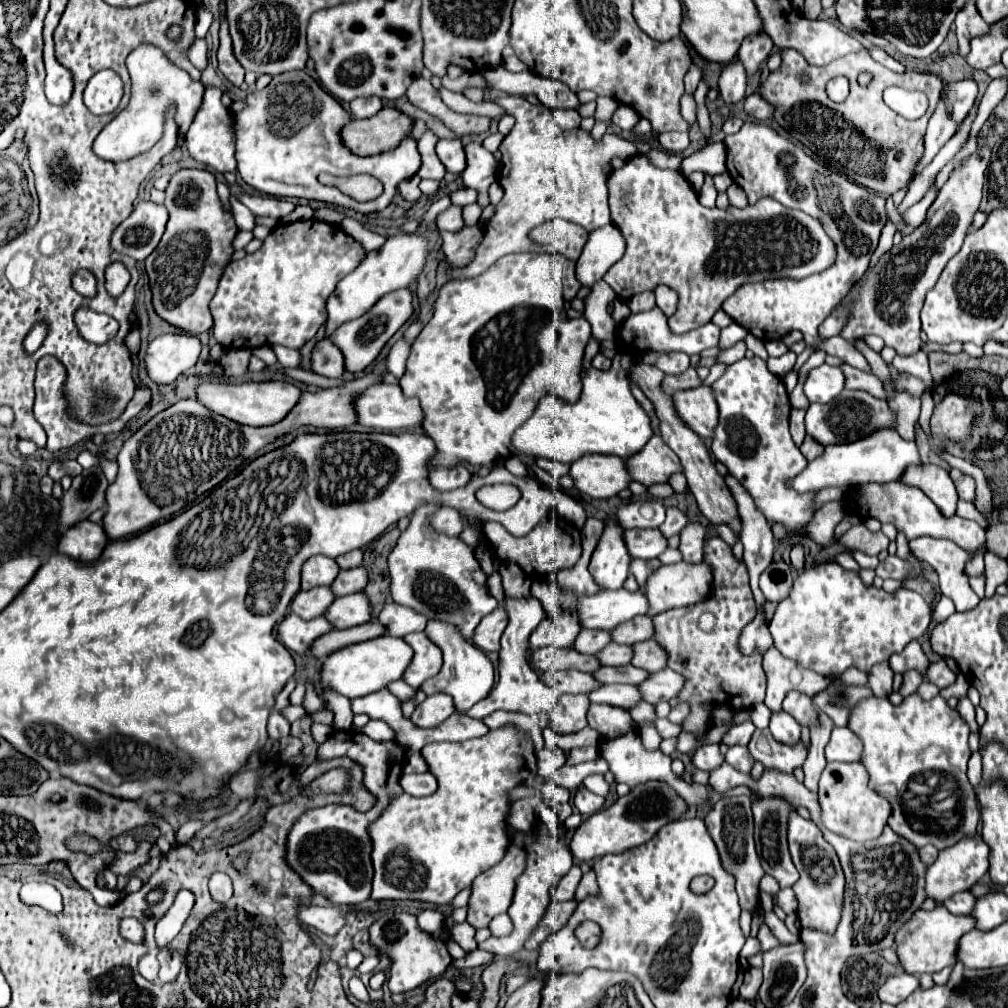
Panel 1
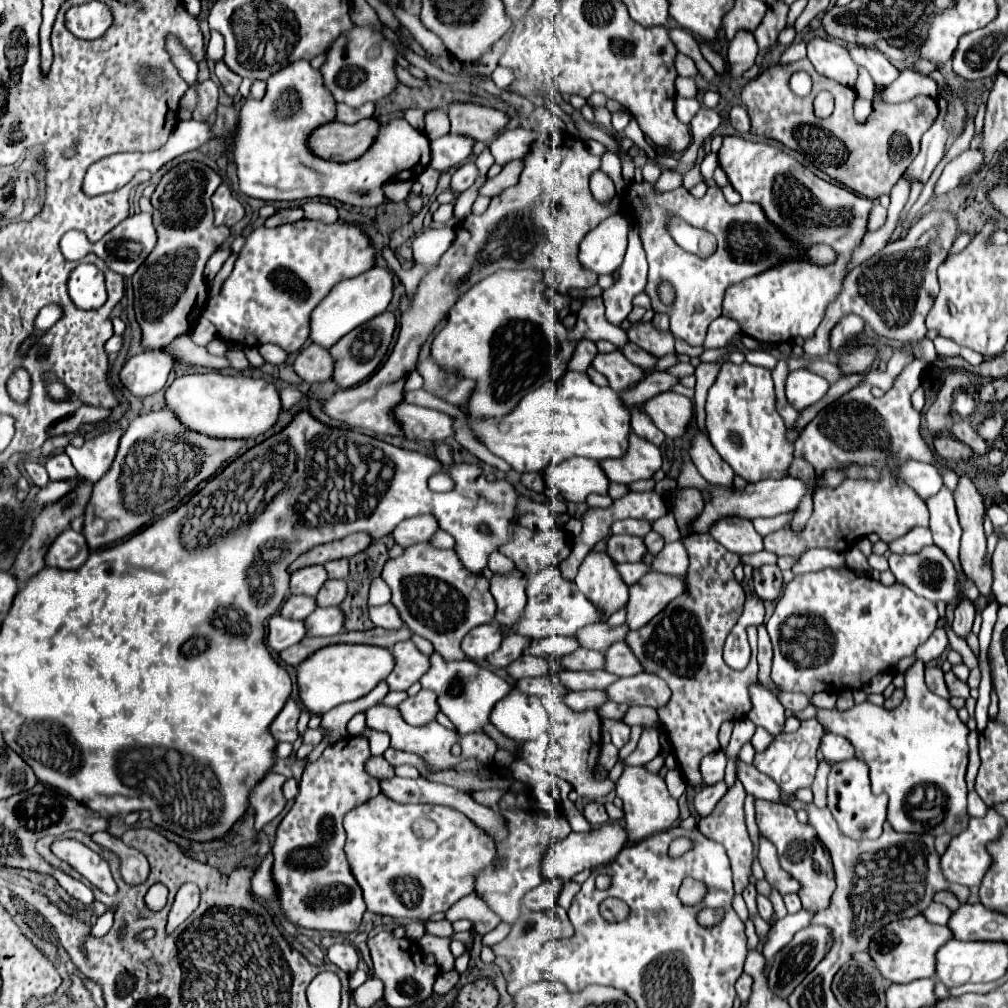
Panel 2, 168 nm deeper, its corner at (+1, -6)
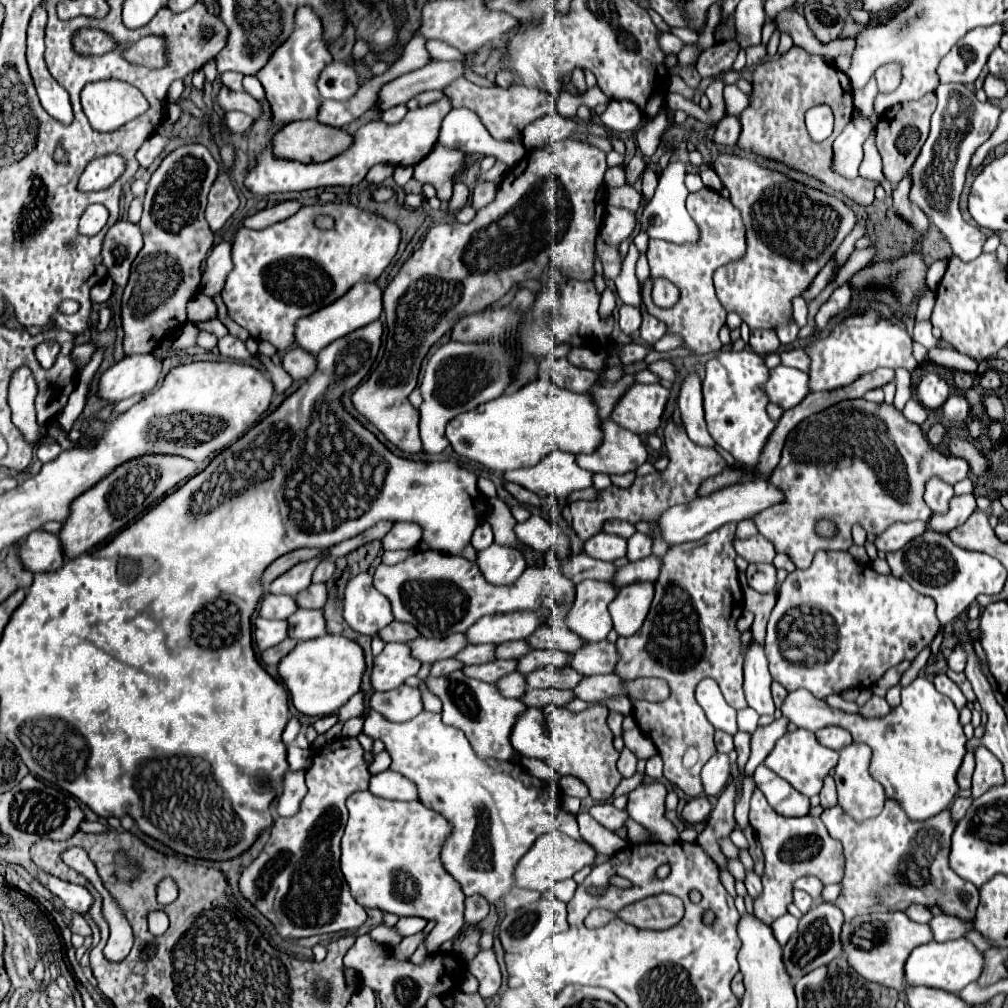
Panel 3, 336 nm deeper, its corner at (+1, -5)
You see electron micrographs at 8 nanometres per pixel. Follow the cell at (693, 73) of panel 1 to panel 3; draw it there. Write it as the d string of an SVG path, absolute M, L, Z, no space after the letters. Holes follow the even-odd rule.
M661 33L659 35L659 41L661 41L661 49L667 53L667 55L679 55L681 49L683 49L683 41L675 35L669 35L669 33Z

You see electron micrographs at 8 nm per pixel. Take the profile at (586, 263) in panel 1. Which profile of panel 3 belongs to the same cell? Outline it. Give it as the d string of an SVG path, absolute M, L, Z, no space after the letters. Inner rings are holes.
M607 207L601 227L601 239L609 247L619 247L635 229L635 215L621 207Z

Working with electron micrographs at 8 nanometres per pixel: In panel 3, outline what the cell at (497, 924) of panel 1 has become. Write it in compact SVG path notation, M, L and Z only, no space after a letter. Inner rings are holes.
M487 949L481 951L477 955L477 959L473 961L473 969L469 965L469 971L479 979L479 995L483 999L493 997L501 985L501 973L499 973L499 965L495 955L495 949Z

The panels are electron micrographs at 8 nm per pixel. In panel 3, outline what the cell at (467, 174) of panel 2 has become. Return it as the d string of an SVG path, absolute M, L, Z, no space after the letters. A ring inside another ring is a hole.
M457 181L455 187L453 187L453 197L451 197L451 201L449 201L449 209L451 209L451 211L457 211L457 209L461 209L467 201L469 201L469 189L467 189L467 185L461 183L461 181Z

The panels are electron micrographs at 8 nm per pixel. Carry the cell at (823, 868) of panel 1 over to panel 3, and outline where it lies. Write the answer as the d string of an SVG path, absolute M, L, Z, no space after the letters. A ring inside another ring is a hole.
M755 789L751 799L749 823L757 833L757 839L765 855L765 875L763 875L763 893L759 901L753 903L755 917L771 925L778 917L788 912L787 907L793 902L793 883L805 875L815 875L823 879L823 885L839 883L843 877L843 849L841 843L829 837L825 825L819 817L783 817L767 801L765 795Z

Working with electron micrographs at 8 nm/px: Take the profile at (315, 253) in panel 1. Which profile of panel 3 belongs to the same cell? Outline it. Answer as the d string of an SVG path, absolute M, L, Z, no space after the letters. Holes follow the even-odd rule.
M317 203L317 205L313 205L313 207L301 207L293 217L289 217L289 219L285 219L285 221L279 221L279 223L275 223L275 225L269 225L269 227L265 227L265 229L259 229L259 231L241 227L241 229L237 231L237 235L235 235L235 241L233 241L233 271L227 275L225 287L223 287L223 291L221 291L223 303L225 303L225 307L227 307L227 315L229 315L235 323L239 323L243 329L247 329L253 339L257 339L257 341L269 341L269 343L275 345L279 351L285 351L285 349L289 349L289 347L295 343L295 323L297 323L301 317L311 315L311 313L315 313L317 309L323 309L325 305L337 301L351 285L355 285L355 283L359 283L359 281L375 281L375 279L385 271L385 267L391 263L391 259L393 259L393 255L395 255L395 251L397 251L397 247L399 247L399 239L401 239L401 235L399 235L399 227L397 227L395 223L389 223L389 221L385 221L385 219L373 215L373 213L367 213L367 211L359 209L359 207L355 207L355 205L339 205L339 203L323 203L323 205ZM321 215L327 215L327 217L331 217L331 219L335 221L333 229L323 231L323 229L319 229L319 227L315 225L315 219L321 217Z

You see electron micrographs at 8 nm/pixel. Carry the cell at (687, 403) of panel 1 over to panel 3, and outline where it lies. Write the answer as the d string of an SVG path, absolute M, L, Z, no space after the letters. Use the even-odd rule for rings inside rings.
M635 383L629 393L617 403L611 419L639 435L649 435L661 425L665 405L669 401L669 389L663 385Z

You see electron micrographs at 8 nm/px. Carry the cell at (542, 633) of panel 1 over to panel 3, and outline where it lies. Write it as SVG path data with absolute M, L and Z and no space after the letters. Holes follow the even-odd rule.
M493 643L487 645L469 645L469 649L463 649L461 653L457 653L457 659L463 661L465 665L481 665L481 663L489 663L495 659L495 647Z

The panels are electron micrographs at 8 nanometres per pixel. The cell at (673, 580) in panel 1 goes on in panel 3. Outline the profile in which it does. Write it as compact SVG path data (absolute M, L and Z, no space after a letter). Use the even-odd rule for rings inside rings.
M651 581L623 585L617 591L613 603L609 605L613 617L613 629L623 637L637 633L649 613L653 595L655 595L655 583Z

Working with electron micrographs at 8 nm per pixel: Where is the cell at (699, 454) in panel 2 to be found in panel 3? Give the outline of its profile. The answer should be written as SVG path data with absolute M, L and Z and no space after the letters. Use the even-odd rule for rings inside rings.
M695 373L687 375L681 383L679 393L679 411L683 427L689 439L701 447L715 447L713 437L707 433L703 419L703 397L701 397L701 381Z

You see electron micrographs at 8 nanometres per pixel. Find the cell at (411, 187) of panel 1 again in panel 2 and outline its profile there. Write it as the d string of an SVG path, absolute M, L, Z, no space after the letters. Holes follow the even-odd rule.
M387 182L383 186L383 192L385 192L387 200L403 202L407 198L407 194L411 192L411 182Z

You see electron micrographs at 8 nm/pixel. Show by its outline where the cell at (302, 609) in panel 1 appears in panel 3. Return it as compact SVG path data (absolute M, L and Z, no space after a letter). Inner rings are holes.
M267 593L261 601L259 615L265 619L289 619L297 611L297 601L295 597L289 595L273 595Z

